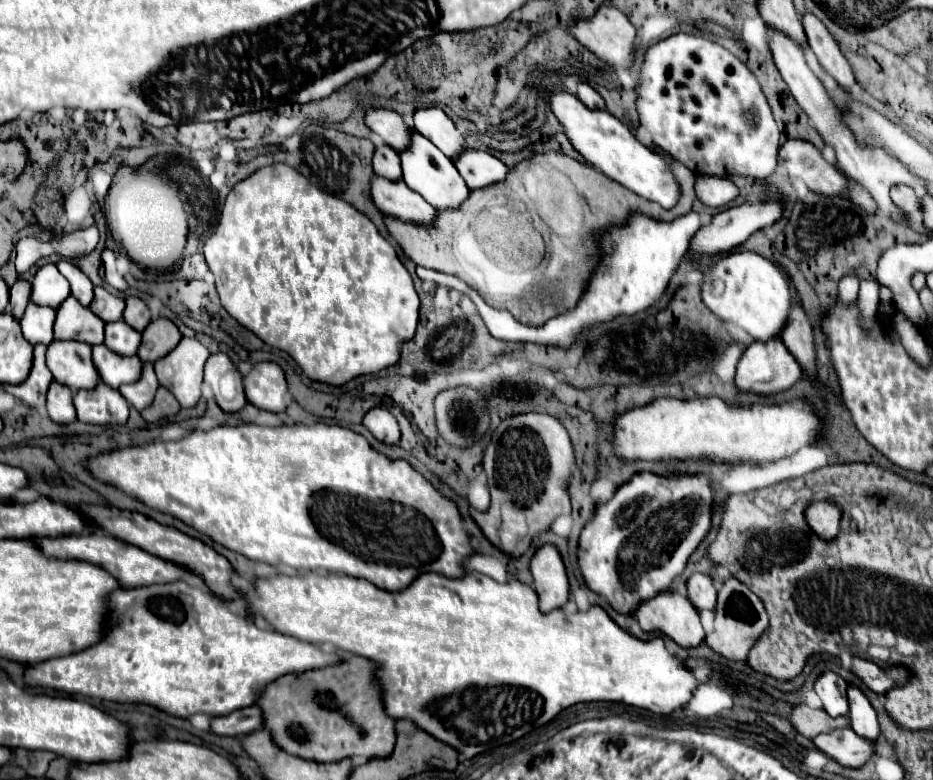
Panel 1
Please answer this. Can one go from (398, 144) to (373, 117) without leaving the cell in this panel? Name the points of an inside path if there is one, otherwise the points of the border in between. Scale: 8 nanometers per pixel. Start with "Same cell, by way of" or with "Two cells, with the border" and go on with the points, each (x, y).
Same cell, by way of (393, 124)

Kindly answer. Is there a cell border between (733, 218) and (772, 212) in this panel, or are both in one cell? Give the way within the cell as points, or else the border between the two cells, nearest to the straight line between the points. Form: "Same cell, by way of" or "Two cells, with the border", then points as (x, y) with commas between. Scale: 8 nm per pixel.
Same cell, by way of (752, 220)

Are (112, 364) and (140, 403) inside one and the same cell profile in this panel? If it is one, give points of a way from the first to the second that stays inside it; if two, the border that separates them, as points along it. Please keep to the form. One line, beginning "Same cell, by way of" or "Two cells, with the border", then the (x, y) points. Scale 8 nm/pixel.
Two cells, with the border (119, 390), (120, 385), (135, 383), (140, 378), (141, 370), (143, 370), (143, 362)

